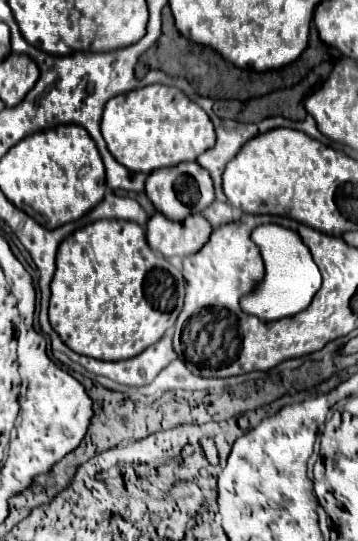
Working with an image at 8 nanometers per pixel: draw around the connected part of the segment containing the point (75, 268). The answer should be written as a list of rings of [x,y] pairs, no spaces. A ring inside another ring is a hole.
[[[94,221],[66,237],[58,249],[48,313],[50,325],[62,337],[62,341],[80,355],[90,355],[94,359],[106,361],[136,357],[174,325],[182,303],[182,273],[148,247],[144,229],[132,221]]]

